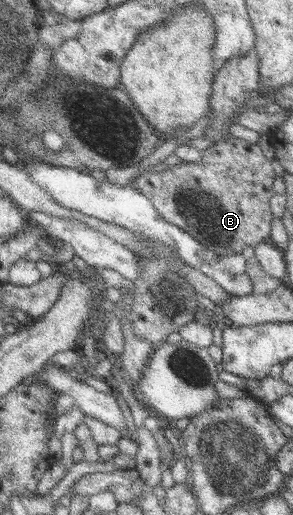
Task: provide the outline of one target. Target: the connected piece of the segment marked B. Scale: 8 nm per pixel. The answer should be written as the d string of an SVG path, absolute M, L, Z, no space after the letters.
M229 136L225 142L219 141L212 148L207 148L200 153L201 162L197 164L183 161L162 172L151 170L151 172L137 176L133 185L153 204L161 221L167 221L182 228L215 254L221 256L242 254L247 246L254 247L262 242L269 242L271 223L274 218L270 208L270 200L275 194L273 183L276 174L271 162L260 150L259 144Z

